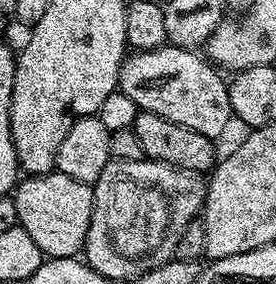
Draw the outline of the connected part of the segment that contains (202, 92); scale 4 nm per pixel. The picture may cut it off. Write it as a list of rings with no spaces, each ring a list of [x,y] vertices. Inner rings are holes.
[[[168,43],[158,49],[135,51],[124,57],[118,92],[129,95],[142,112],[161,115],[169,119],[169,123],[177,123],[181,127],[201,131],[201,135],[206,137],[219,139],[227,124],[233,121],[228,82],[225,77],[223,81],[222,76],[224,74],[198,52],[178,49]]]

